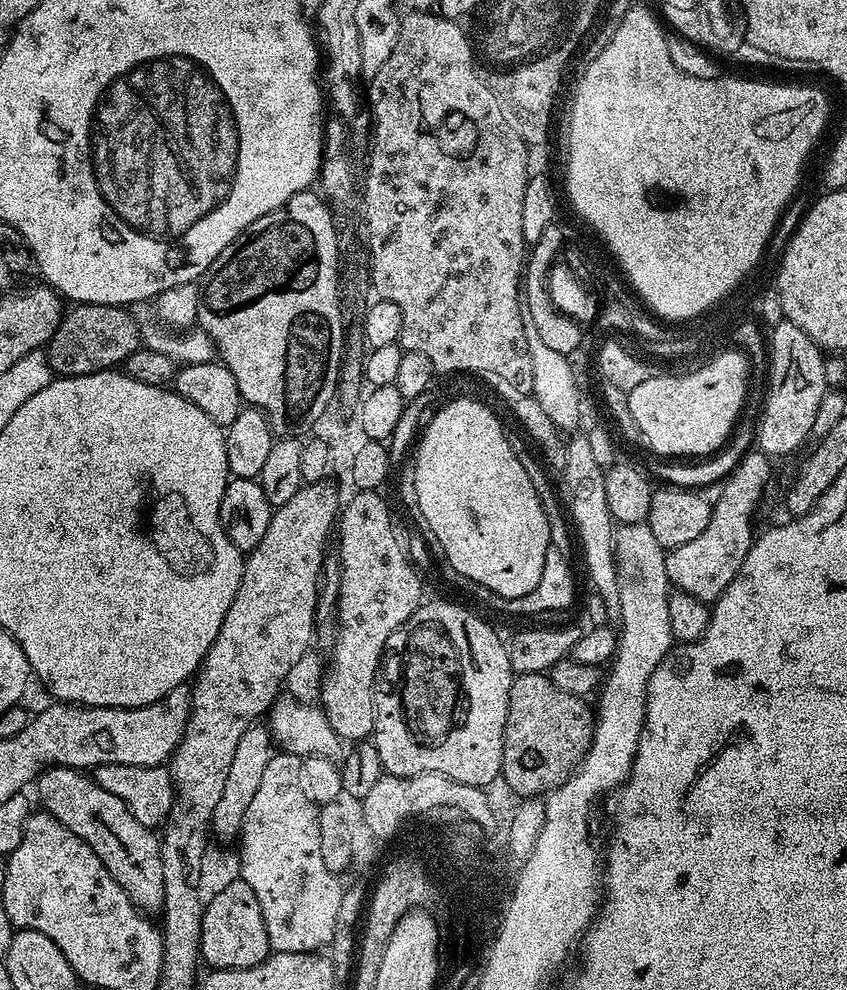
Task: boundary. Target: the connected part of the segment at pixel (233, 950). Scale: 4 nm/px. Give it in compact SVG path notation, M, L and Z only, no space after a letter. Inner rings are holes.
M242 879L230 882L220 893L214 894L204 905L202 918L202 942L200 959L209 969L253 968L270 955L266 922L262 918L262 906L254 898L254 890Z

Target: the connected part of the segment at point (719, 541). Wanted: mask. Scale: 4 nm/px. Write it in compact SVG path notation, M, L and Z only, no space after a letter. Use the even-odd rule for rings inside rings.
M750 450L738 462L738 466L728 473L723 481L724 489L720 492L720 497L712 504L710 522L706 522L706 530L698 534L698 538L693 538L691 542L686 542L686 546L678 546L671 549L664 557L668 583L673 589L690 594L703 604L711 605L734 582L734 578L742 570L742 562L746 562L746 554L750 550L754 539L752 532L752 519L756 516L756 507L760 504L760 499L764 496L764 491L768 488L768 483L772 480L773 461L759 450Z

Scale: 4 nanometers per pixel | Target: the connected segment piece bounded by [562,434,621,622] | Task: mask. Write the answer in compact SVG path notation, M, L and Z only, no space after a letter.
M587 435L571 438L565 445L567 450L566 466L562 477L570 498L568 514L573 524L577 541L582 544L582 554L586 572L594 586L593 591L599 595L607 608L609 621L619 621L621 614L621 594L619 572L616 568L614 545L614 521L606 503L605 469L598 466Z

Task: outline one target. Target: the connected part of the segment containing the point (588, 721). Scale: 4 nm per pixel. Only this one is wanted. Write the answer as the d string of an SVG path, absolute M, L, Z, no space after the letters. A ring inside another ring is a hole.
M548 696L544 706L508 706L508 713L506 714L506 726L504 727L504 766L502 769L502 780L508 783L508 788L512 792L517 792L520 798L540 798L549 792L553 792L558 786L562 786L562 782L566 782L575 772L576 767L584 761L584 755L587 754L589 746L592 744L592 733L594 731L594 712L590 707L588 709L589 701L587 699L571 696Z

